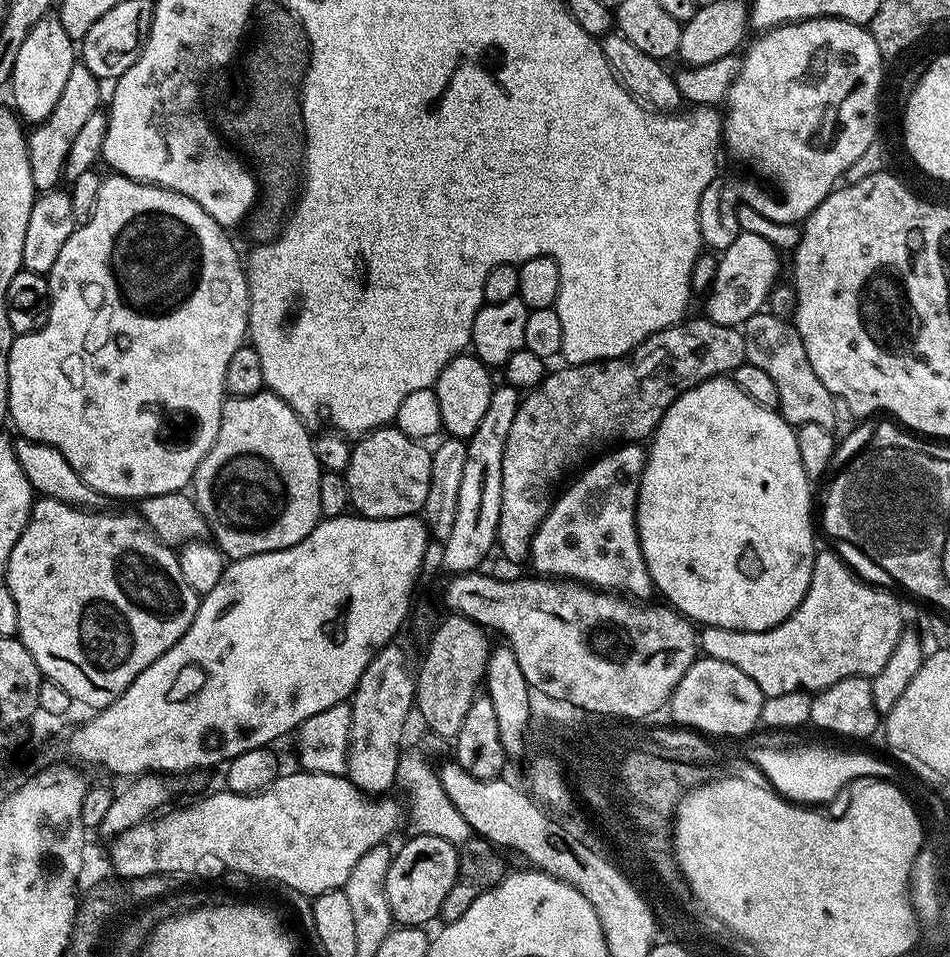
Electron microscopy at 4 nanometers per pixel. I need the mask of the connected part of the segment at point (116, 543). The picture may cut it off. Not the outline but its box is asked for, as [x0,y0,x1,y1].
[6,498,201,710]

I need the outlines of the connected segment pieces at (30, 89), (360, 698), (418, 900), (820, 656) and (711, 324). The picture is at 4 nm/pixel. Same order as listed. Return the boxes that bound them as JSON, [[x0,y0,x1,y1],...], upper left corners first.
[[10,15,77,126],[348,642,416,798],[386,835,460,926],[698,550,906,698],[496,318,746,565]]

